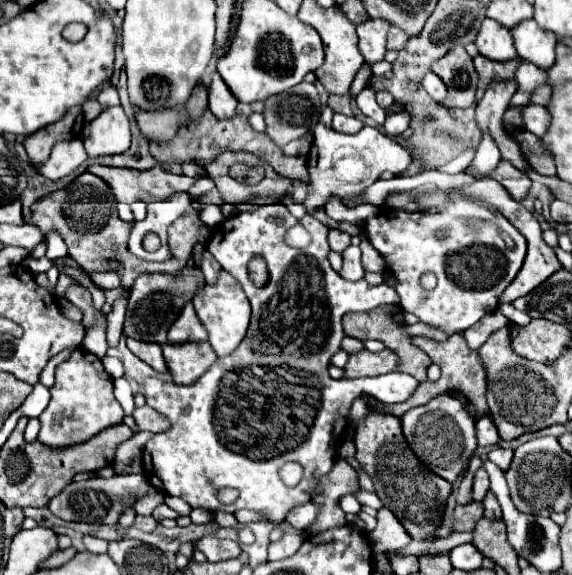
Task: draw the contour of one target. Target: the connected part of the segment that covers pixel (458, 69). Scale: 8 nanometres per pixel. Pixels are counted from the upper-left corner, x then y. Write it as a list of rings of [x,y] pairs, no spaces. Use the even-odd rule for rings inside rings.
[[[454,46],[447,56],[437,60],[431,70],[445,82],[449,94],[443,102],[445,108],[469,108],[475,104],[477,72],[473,58],[463,46]]]

